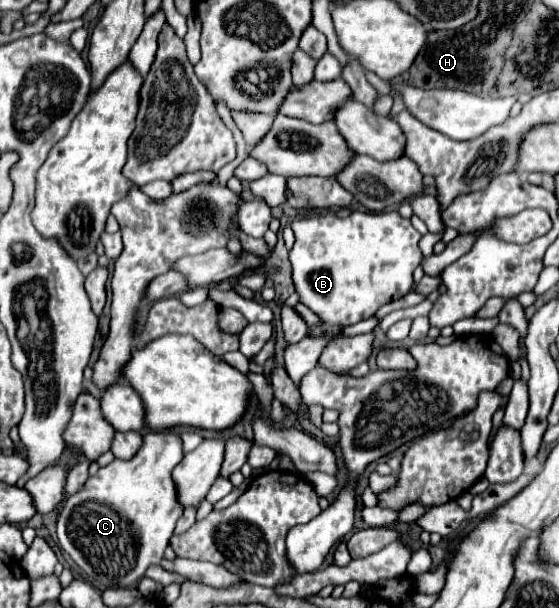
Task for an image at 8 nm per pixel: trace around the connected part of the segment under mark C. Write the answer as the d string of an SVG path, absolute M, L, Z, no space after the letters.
M145 433L143 447L133 459L115 459L107 467L101 467L97 475L87 479L85 487L79 493L69 497L57 521L59 545L93 583L97 583L99 587L133 587L143 579L149 565L161 563L175 523L183 515L183 507L177 501L175 485L171 479L171 471L181 459L183 449L177 433Z

